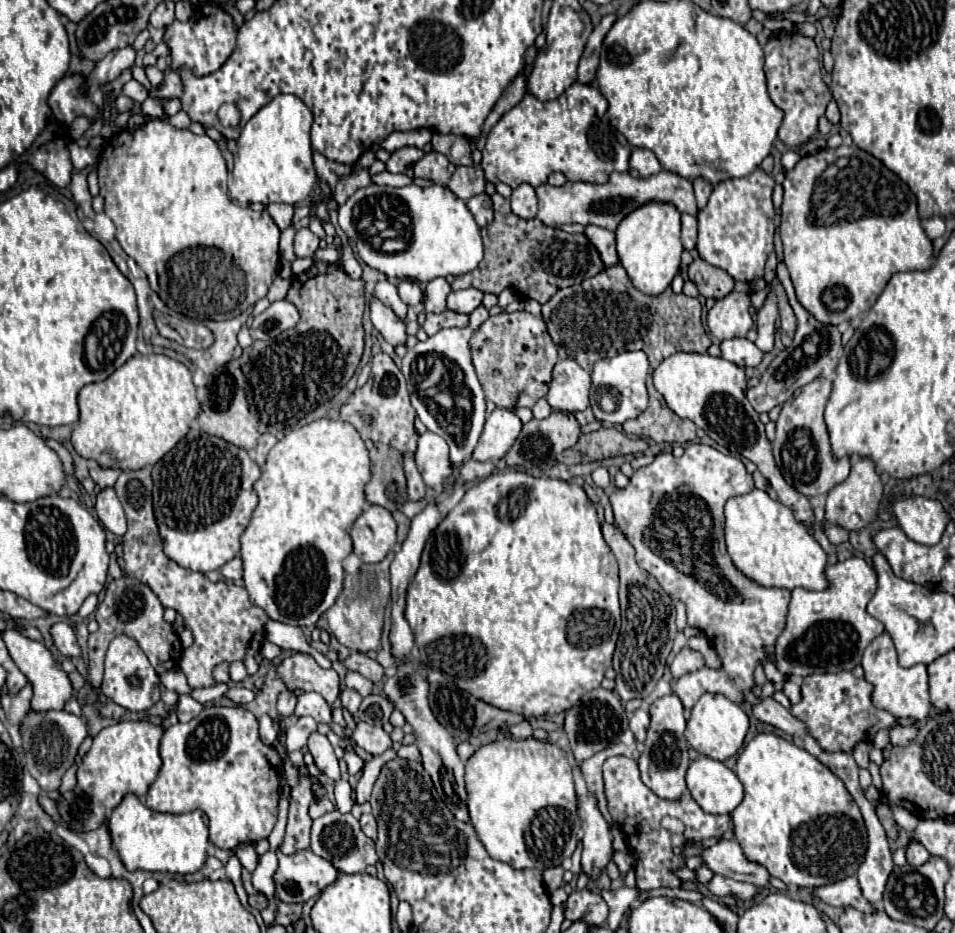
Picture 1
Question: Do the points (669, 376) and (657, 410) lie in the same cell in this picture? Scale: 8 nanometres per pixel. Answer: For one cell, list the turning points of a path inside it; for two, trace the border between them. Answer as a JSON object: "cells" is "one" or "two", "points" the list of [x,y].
{"cells":"two","points":[[655,386],[663,395],[667,406],[677,416],[691,420],[698,428]]}

